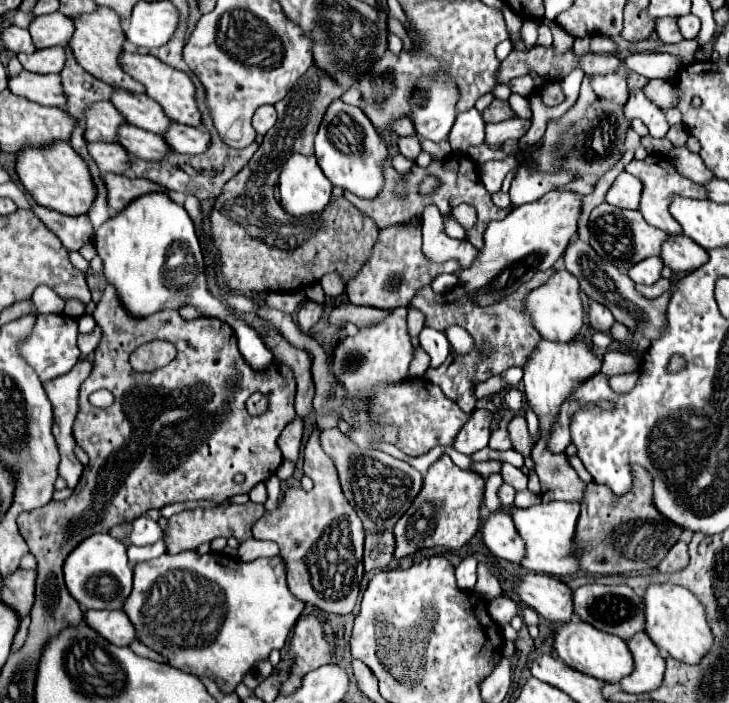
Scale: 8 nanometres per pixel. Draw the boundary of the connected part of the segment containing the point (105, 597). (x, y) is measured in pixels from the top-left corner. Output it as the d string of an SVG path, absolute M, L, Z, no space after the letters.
M110 534L88 536L68 554L64 562L64 580L70 594L84 610L120 610L132 590L132 566L126 558L126 546Z

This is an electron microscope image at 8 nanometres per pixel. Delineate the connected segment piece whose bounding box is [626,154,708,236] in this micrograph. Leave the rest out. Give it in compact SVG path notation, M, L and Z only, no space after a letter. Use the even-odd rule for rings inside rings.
M650 154L648 158L644 160L632 160L628 166L626 166L626 172L638 176L642 182L644 182L644 192L642 192L642 200L640 200L640 212L644 216L644 220L660 230L664 230L666 234L674 236L674 234L682 234L682 228L680 224L674 220L674 216L670 214L668 206L670 206L670 200L674 196L684 196L684 198L696 198L696 200L706 200L708 198L708 192L704 186L698 186L694 182L690 182L688 178L684 178L682 174L678 174L678 170L674 168L674 164L662 156L662 154Z

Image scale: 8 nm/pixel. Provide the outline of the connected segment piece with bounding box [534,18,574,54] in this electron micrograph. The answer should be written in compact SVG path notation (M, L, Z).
M538 18L538 20L534 20L534 22L538 22L538 24L544 24L544 26L548 26L548 28L552 30L552 38L554 38L552 46L556 48L556 54L564 54L564 52L572 50L572 44L574 44L574 40L572 40L568 34L564 34L564 30L556 26L556 22L550 22L550 20L546 20L546 18Z

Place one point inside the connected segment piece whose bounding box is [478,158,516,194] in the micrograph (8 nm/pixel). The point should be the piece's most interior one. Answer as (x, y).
(493, 172)

